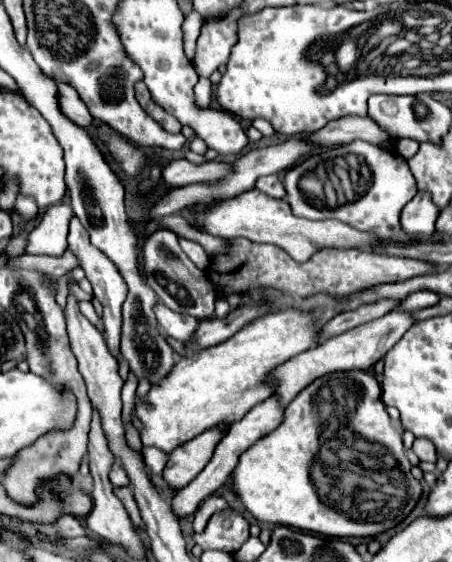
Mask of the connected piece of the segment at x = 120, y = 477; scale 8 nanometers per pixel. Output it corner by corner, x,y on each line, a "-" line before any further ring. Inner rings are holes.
116,461
116,465
112,467
112,473
110,473
110,483
114,485
114,487
124,487
124,485
128,485
130,481
128,481
128,475
126,475
126,471
122,469
122,465

